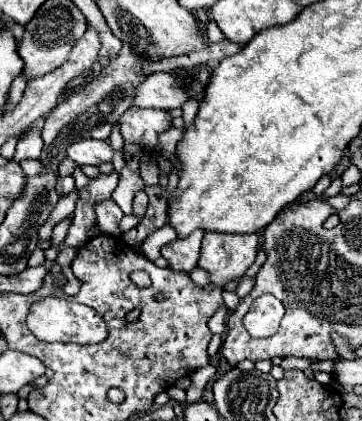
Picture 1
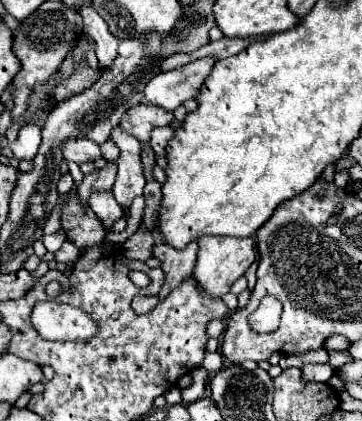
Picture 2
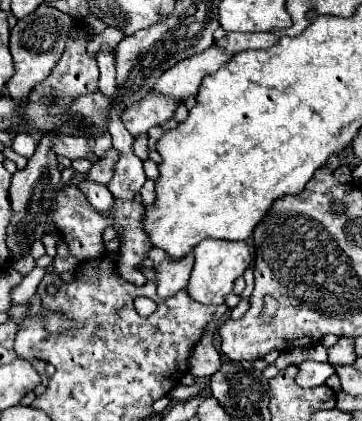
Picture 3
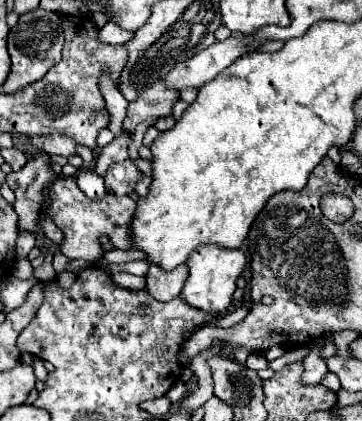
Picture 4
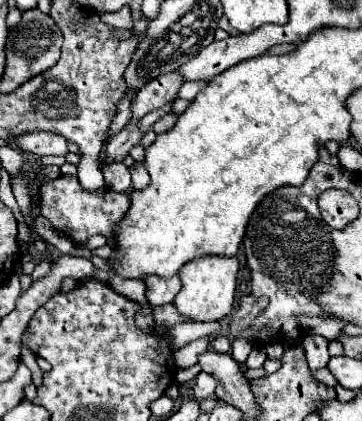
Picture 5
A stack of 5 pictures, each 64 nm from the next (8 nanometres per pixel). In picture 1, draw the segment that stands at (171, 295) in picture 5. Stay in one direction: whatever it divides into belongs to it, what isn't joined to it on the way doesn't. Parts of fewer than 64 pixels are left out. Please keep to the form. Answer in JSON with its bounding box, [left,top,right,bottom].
[162,230,204,272]

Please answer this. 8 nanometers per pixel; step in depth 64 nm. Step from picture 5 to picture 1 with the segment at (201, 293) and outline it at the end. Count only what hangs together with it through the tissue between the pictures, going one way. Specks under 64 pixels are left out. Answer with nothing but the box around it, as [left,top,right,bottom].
[198,232,260,286]

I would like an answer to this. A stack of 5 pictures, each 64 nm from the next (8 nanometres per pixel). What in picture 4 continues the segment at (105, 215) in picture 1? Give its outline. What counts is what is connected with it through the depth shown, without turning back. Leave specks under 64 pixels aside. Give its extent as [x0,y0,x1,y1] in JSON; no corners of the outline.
[78,170,108,200]

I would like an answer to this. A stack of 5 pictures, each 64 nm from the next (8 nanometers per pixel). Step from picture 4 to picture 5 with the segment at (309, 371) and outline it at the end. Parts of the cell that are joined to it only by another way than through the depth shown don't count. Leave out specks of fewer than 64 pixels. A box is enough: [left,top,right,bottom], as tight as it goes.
[302,335,330,374]

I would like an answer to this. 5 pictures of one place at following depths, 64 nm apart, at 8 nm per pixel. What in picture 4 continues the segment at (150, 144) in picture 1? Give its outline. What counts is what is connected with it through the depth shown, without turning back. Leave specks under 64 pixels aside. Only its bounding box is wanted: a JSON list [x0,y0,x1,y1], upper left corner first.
[124,84,178,134]

